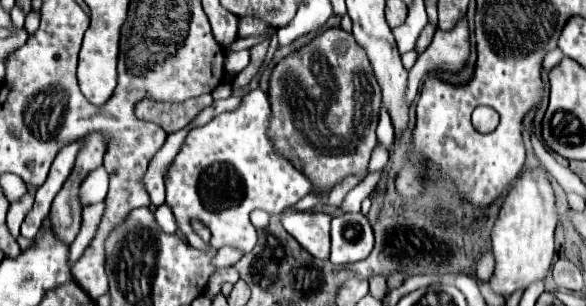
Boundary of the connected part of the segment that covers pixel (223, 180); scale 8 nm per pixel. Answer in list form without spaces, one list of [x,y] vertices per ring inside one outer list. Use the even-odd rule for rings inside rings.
[[[250,89],[238,109],[220,113],[204,127],[192,129],[176,155],[166,175],[166,203],[172,207],[180,231],[196,249],[232,245],[244,253],[252,251],[258,237],[250,223],[250,213],[264,209],[270,215],[278,215],[312,189],[308,177],[272,151],[272,141],[266,135],[270,115],[268,95],[260,89]],[[192,221],[200,221],[210,229],[210,245],[198,237],[190,225]]]

